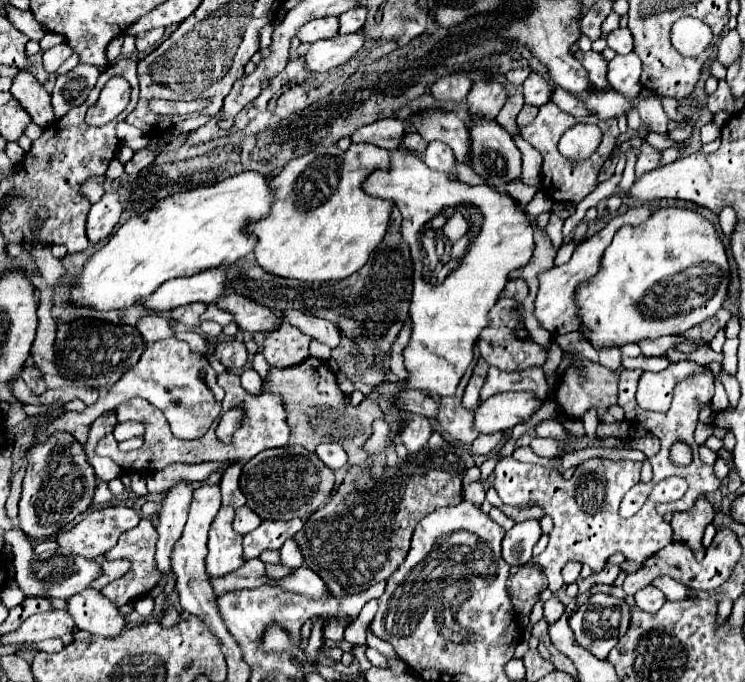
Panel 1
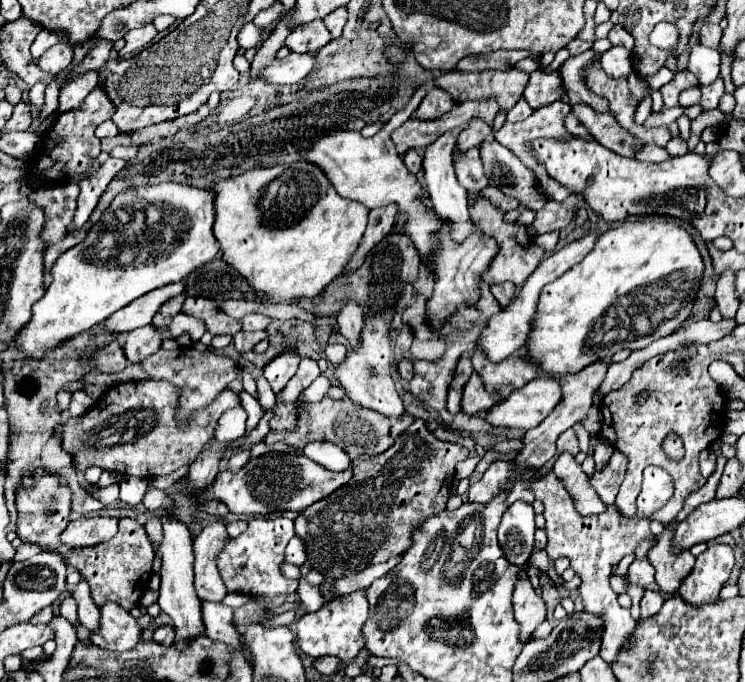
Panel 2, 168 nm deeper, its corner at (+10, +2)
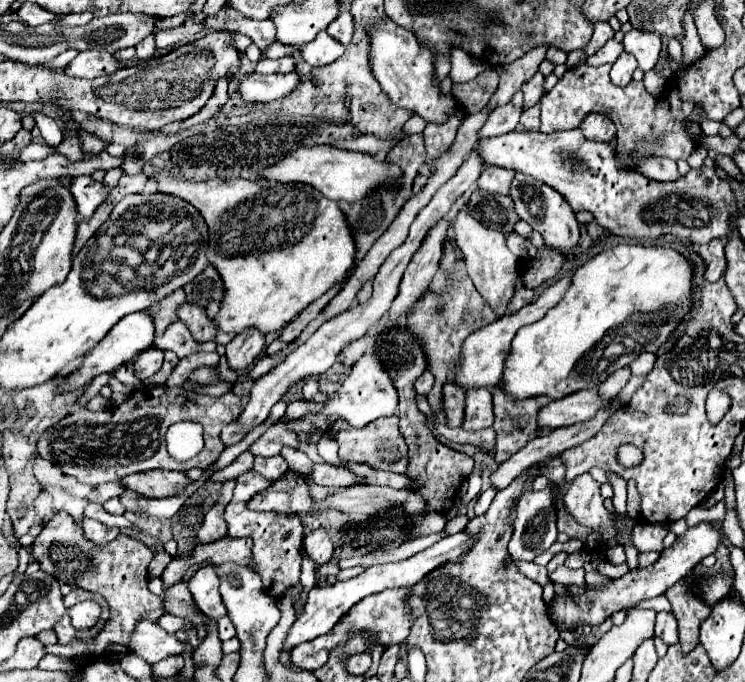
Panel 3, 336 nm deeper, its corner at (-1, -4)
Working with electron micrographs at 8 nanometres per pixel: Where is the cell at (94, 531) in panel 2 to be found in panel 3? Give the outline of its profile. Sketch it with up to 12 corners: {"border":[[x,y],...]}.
{"border":[[83,518],[83,532],[103,546],[117,538],[119,528]]}

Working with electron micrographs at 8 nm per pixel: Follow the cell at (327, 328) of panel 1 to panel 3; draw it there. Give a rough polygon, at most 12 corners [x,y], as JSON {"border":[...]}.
{"border":[[241,332],[227,344],[231,370],[251,366],[265,346],[259,332]]}

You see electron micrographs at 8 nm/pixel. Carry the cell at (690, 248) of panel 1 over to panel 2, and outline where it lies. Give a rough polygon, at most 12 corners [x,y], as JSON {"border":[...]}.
{"border":[[624,220],[540,294],[528,356],[572,374],[690,318],[704,260]]}

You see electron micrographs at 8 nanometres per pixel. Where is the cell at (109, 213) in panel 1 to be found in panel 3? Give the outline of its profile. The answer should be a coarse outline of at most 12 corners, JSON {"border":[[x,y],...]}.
{"border":[[91,176],[69,184],[77,210],[89,218],[107,198],[107,188]]}

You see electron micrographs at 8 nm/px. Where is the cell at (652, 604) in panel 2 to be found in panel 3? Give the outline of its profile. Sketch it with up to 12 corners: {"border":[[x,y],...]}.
{"border":[[659,612],[655,636],[667,646],[677,644],[677,620]]}

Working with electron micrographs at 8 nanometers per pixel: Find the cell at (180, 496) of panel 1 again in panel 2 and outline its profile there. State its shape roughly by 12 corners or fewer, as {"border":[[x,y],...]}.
{"border":[[162,514],[158,604],[176,638],[204,632],[186,524]]}

